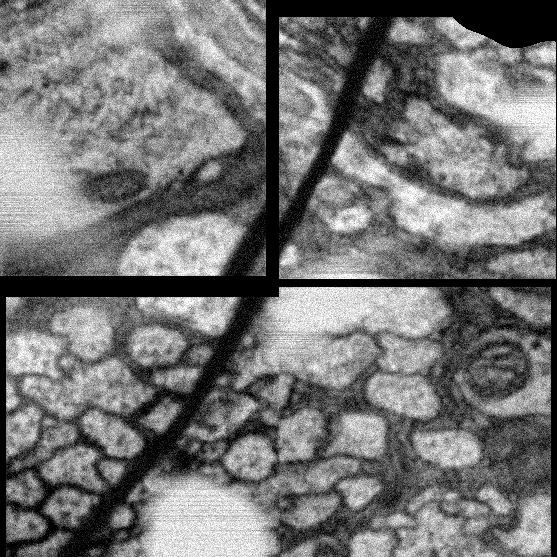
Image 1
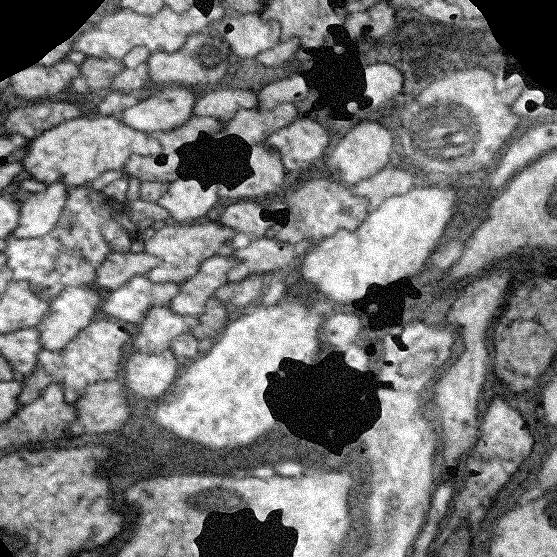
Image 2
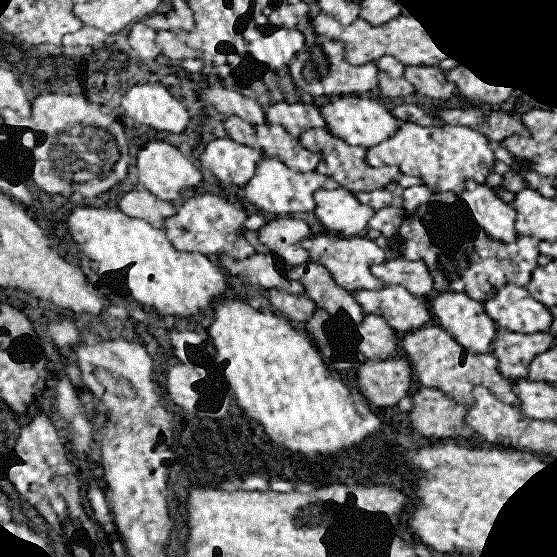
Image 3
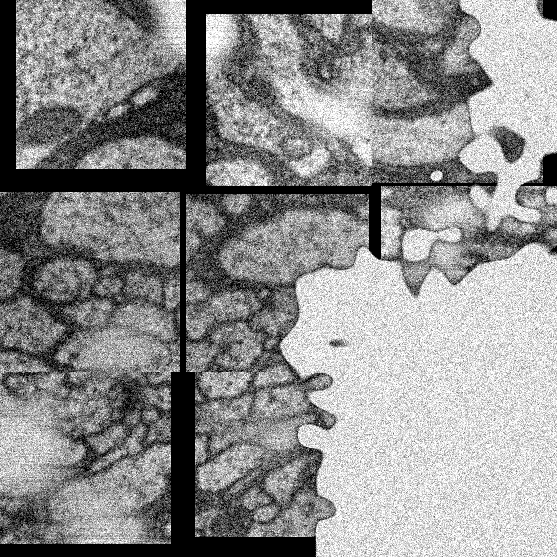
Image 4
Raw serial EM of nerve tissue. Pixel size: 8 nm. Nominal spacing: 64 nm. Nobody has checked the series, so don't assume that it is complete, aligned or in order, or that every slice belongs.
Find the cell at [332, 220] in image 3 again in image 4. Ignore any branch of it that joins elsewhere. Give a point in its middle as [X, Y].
[227, 376]

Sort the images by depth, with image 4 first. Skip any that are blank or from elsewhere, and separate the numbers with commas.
4, 1, 2, 3

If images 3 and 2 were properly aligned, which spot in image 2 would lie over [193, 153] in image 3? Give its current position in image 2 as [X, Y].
[337, 133]

